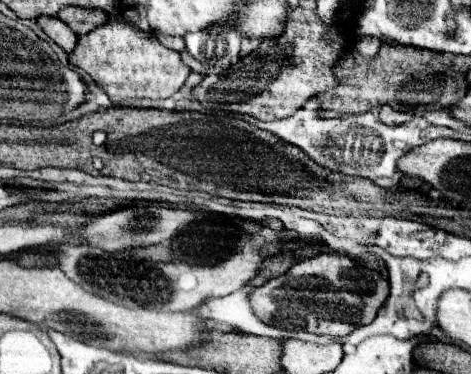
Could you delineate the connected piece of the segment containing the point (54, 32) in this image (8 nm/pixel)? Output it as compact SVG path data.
M38 17L38 25L42 27L42 31L56 43L60 45L66 53L72 53L76 47L78 37L74 35L74 31L70 27L66 27L58 17Z

